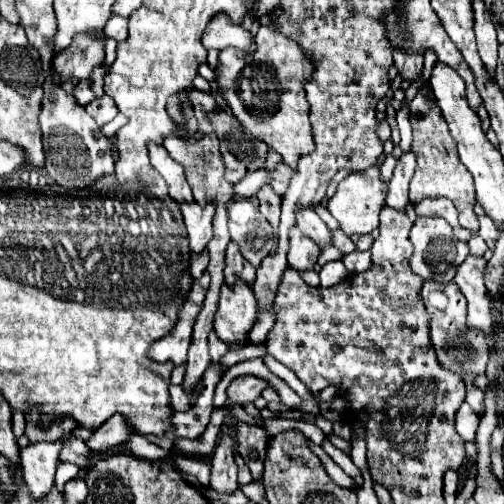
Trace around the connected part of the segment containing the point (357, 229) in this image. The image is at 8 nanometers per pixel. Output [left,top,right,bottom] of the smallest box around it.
[328,165,388,235]

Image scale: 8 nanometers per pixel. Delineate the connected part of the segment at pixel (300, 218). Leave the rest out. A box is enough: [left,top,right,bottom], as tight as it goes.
[296,209,332,249]

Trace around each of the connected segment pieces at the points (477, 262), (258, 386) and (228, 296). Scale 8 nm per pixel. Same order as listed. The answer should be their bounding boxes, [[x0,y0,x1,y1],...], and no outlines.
[[456,255,492,337],[228,375,268,403],[214,281,256,343]]

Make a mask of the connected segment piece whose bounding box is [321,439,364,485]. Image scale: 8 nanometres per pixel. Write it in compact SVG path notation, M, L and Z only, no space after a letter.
M326 439L322 443L321 447L328 454L328 456L350 477L352 477L360 485L363 484L364 481L361 476L360 470L354 465L349 455L333 446L328 439Z

